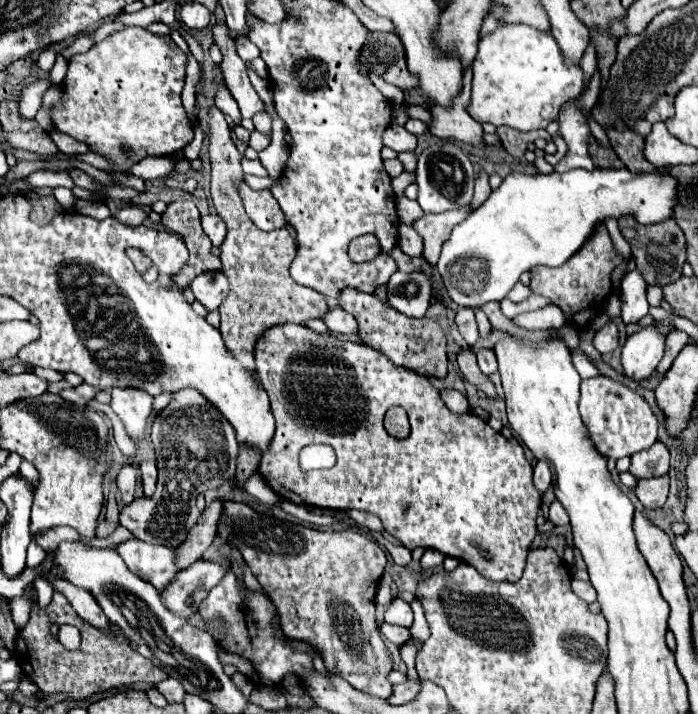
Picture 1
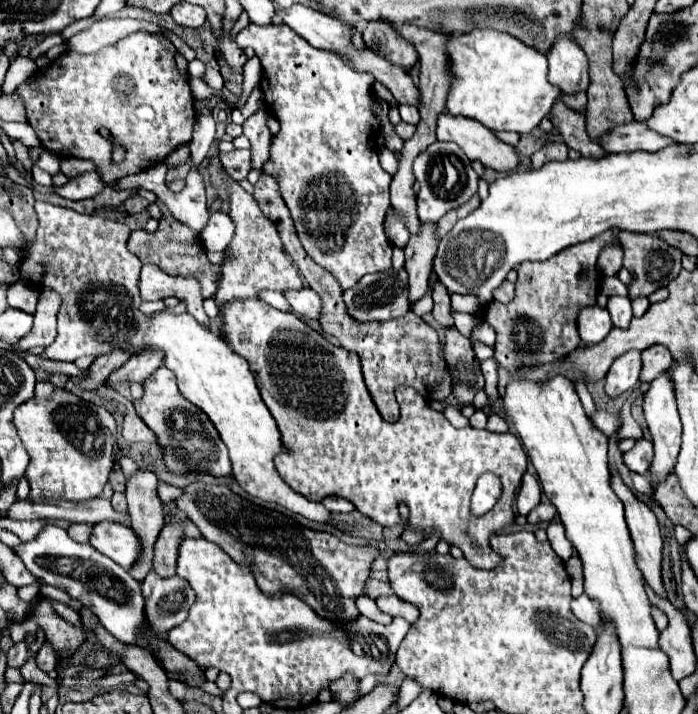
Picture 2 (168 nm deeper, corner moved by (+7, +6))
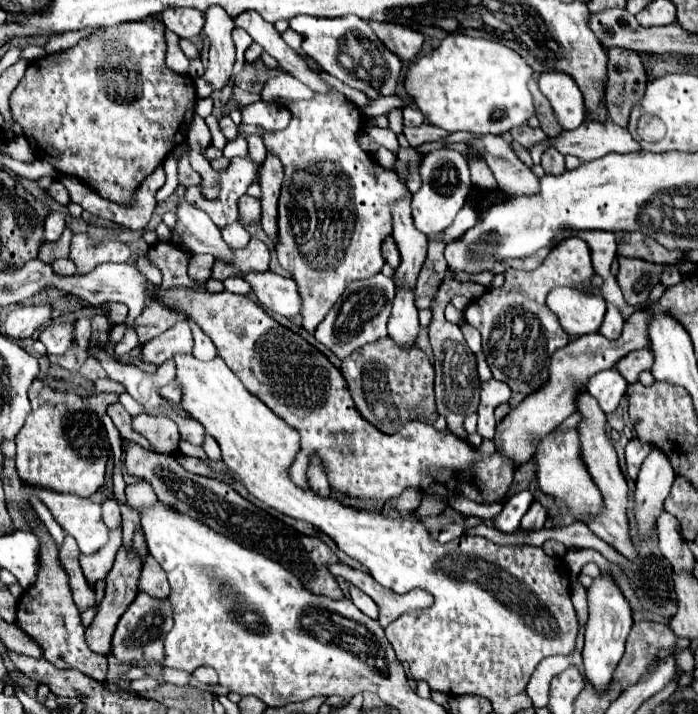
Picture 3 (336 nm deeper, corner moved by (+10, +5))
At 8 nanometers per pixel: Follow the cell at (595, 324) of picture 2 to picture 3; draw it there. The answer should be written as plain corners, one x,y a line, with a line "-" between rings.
554,287
546,297
546,305
572,337
596,333
606,313
606,301
602,297
580,293
570,287

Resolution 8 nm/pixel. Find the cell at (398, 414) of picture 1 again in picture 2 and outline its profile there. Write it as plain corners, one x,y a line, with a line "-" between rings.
261,174
259,182
255,184
253,198
259,204
261,212
277,224
277,230
281,232
283,248
291,254
291,258
299,266
299,272
303,274
309,288
313,288
321,296
321,300
323,300
323,316
321,316
323,330
327,334
335,336
345,350
359,354
365,384
373,396
373,402
375,402
379,414
387,422
399,420
399,404
393,394
397,384
413,386
415,390
427,390
427,382
429,382
429,398
445,400
451,394
451,376
449,376
445,360
441,358
441,342
439,342
437,330
431,328
423,318
419,318
411,310
405,316
391,318
387,322
361,322
361,320
355,320
353,316
349,316
347,306
343,302
341,284
335,280
335,276
331,276
331,272
327,272
325,268
315,264
311,258
307,258
307,254
297,238
289,210
285,208
285,202
281,200
275,180

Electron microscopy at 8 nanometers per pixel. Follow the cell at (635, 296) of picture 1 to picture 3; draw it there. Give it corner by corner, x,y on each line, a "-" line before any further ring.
608,307
606,317
604,317
604,323
602,323
602,327
598,329
598,333
600,333
602,337
614,341
614,339
618,339
618,337
622,335
622,327
624,327
624,319
622,319
622,315
618,315
618,309

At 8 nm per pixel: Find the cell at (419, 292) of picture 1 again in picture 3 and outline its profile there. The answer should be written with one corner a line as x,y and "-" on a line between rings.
378,273
376,277
370,277
370,279
354,281
346,289
346,293
342,293
342,297
334,303
334,307
330,309
326,319
318,325
318,329
314,333
316,341
326,345
338,359
346,359
348,355
352,355
366,343
386,337
388,335
386,323
390,317
394,295
396,295
394,279
384,277
382,273

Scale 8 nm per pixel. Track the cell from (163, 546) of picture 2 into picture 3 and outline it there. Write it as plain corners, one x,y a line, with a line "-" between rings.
146,559
140,579
138,579
138,591
148,593
154,599
166,599
170,595
170,585
166,581
166,575
162,573
162,567
154,559

